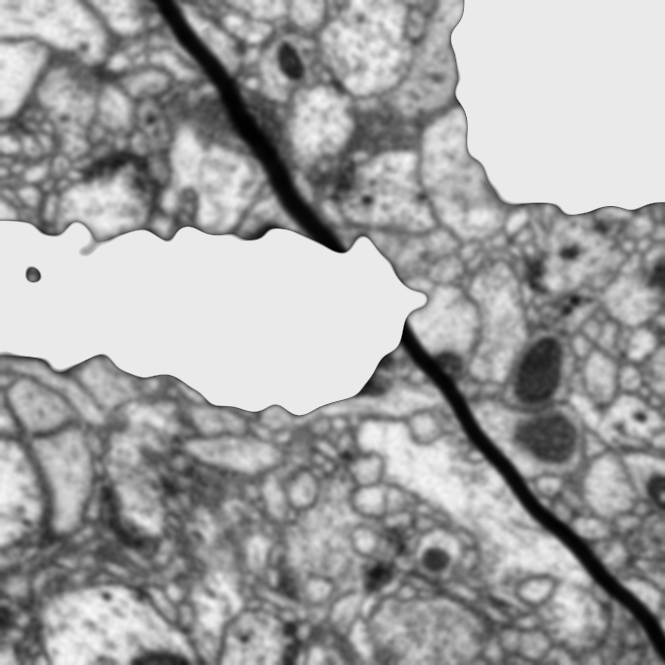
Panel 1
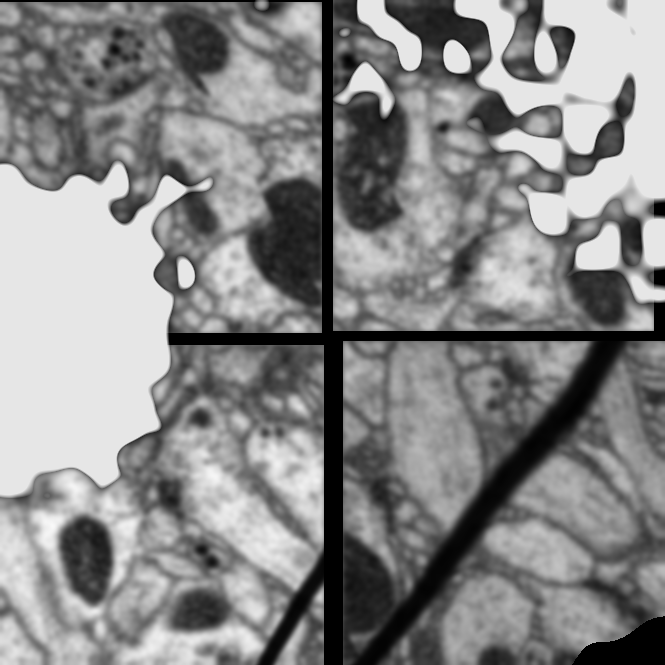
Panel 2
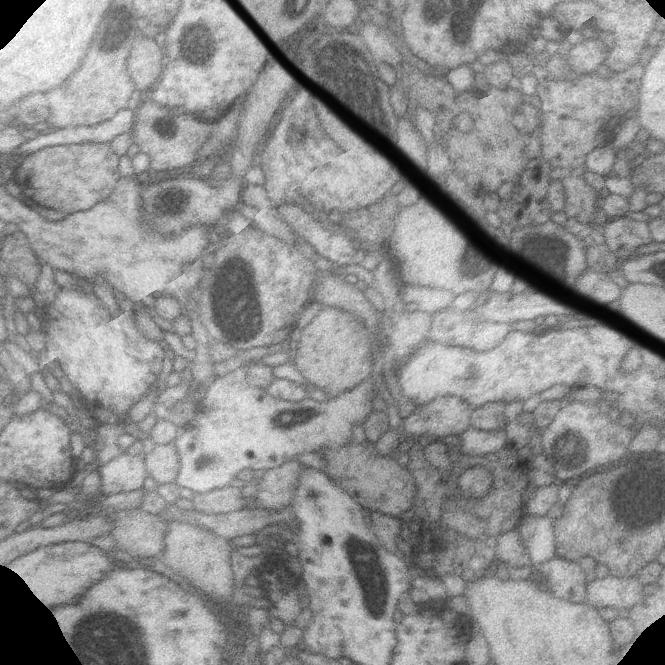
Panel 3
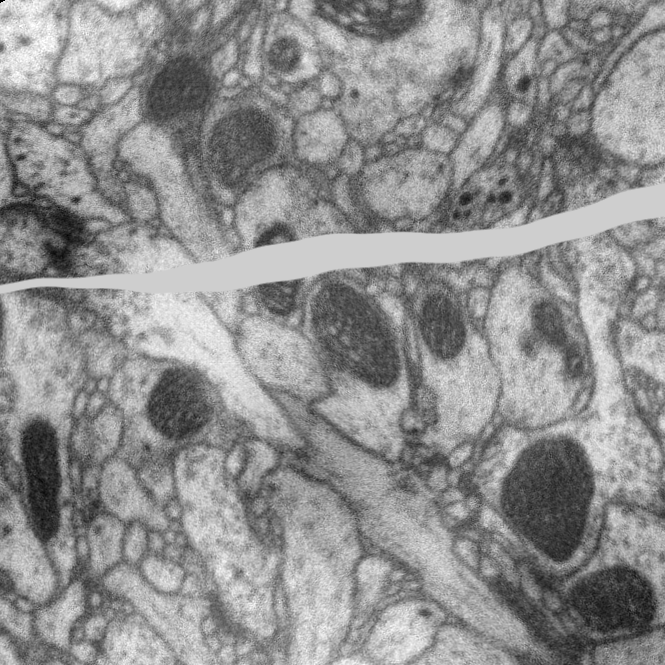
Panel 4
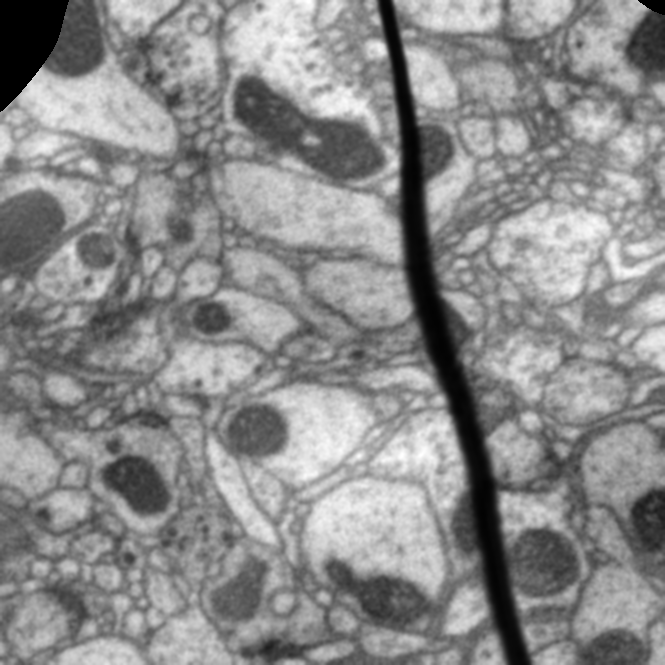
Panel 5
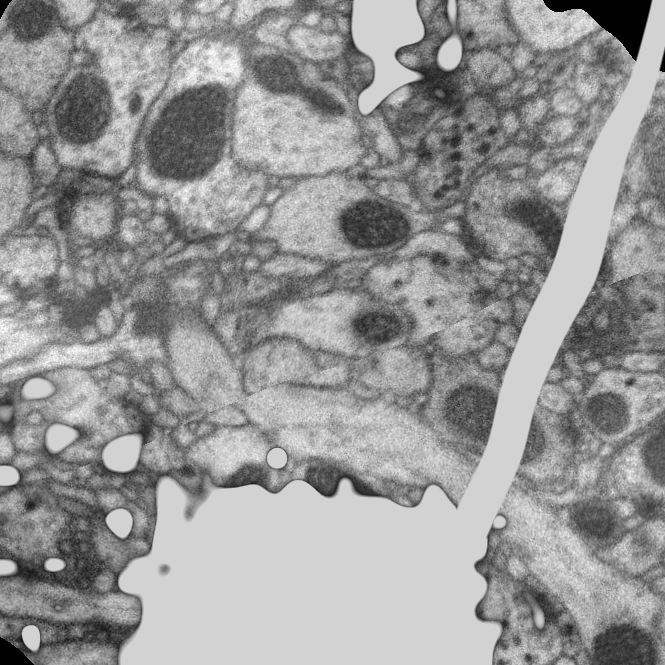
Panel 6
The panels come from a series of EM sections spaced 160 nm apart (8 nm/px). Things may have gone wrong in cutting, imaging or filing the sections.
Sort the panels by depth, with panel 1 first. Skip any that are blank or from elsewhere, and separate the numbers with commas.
1, 3, 5, 6, 2, 4

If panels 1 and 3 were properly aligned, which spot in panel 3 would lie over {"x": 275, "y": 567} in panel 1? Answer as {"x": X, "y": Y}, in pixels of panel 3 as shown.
{"x": 405, "y": 567}

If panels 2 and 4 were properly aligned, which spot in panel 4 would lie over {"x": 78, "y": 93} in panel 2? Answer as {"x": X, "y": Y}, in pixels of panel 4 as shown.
{"x": 550, "y": 183}

